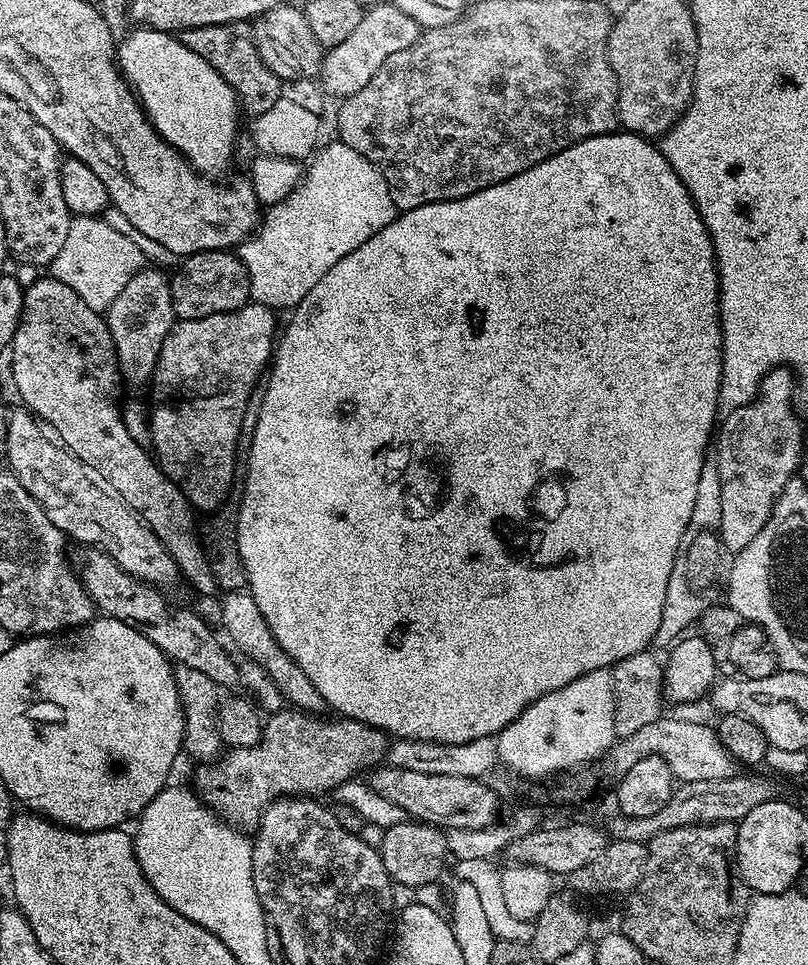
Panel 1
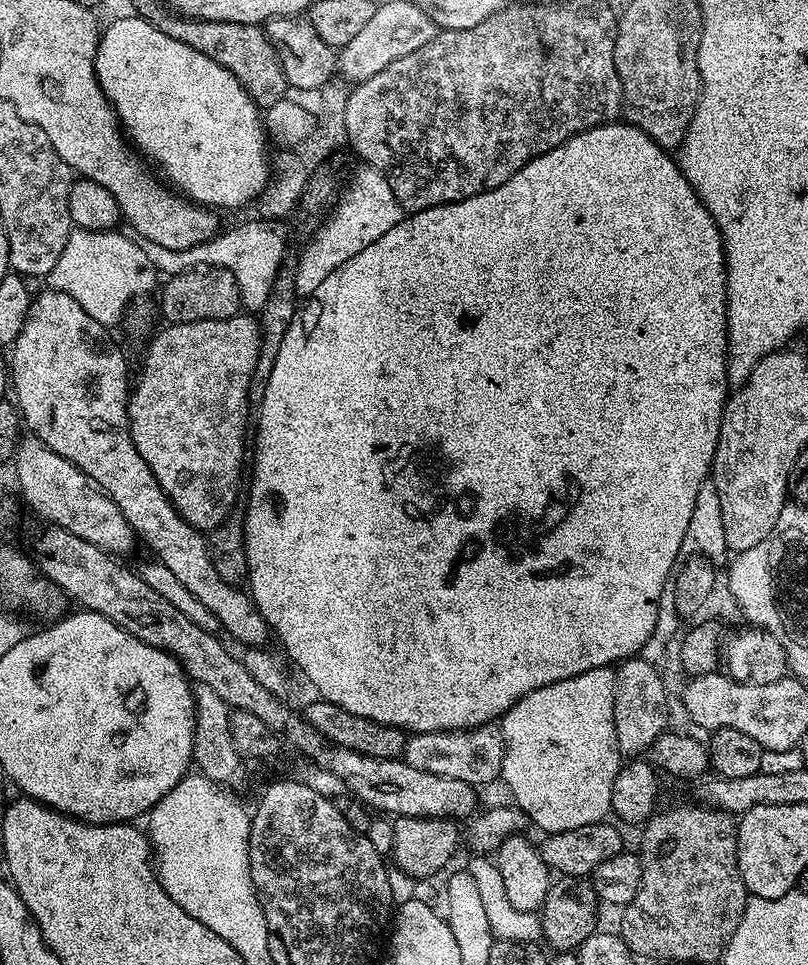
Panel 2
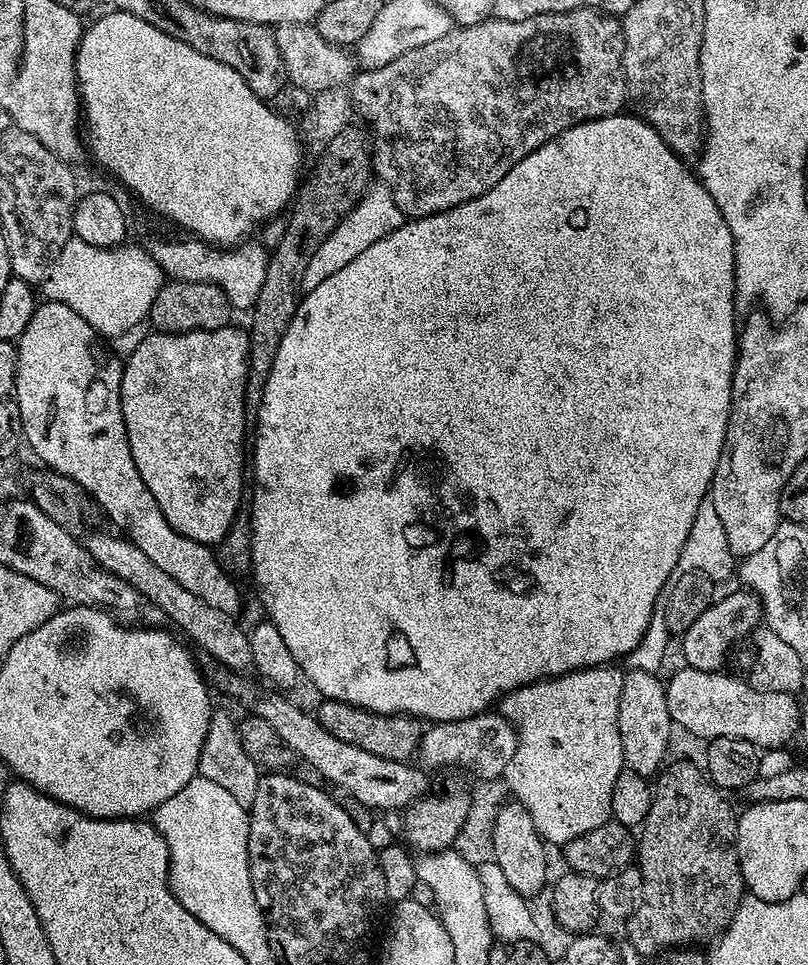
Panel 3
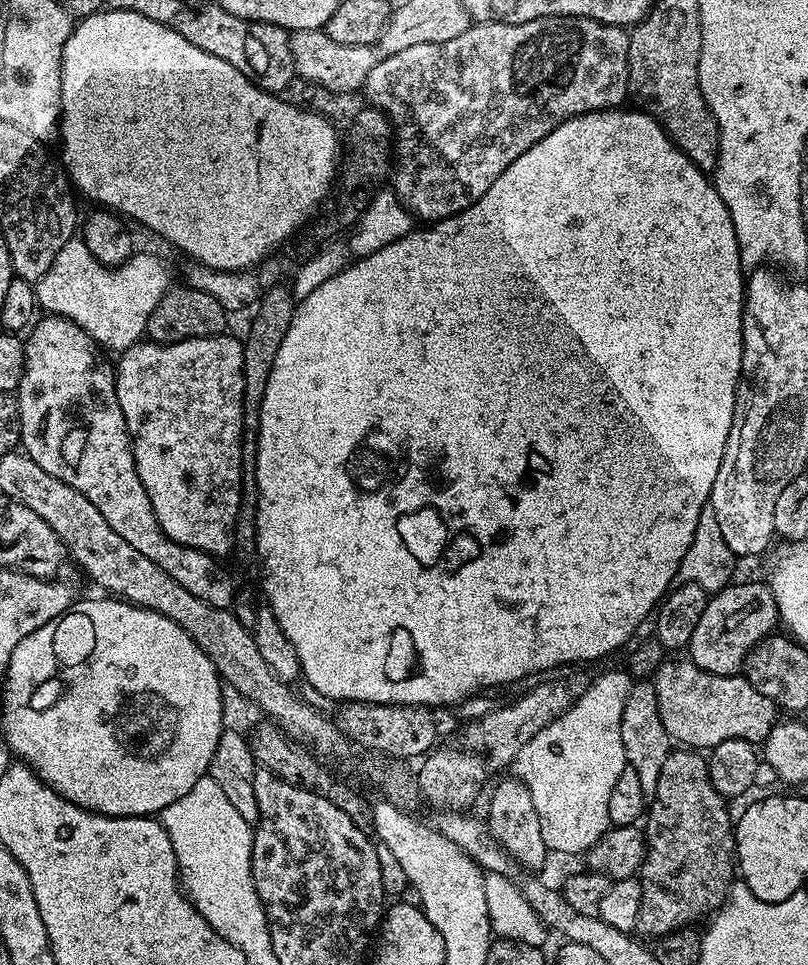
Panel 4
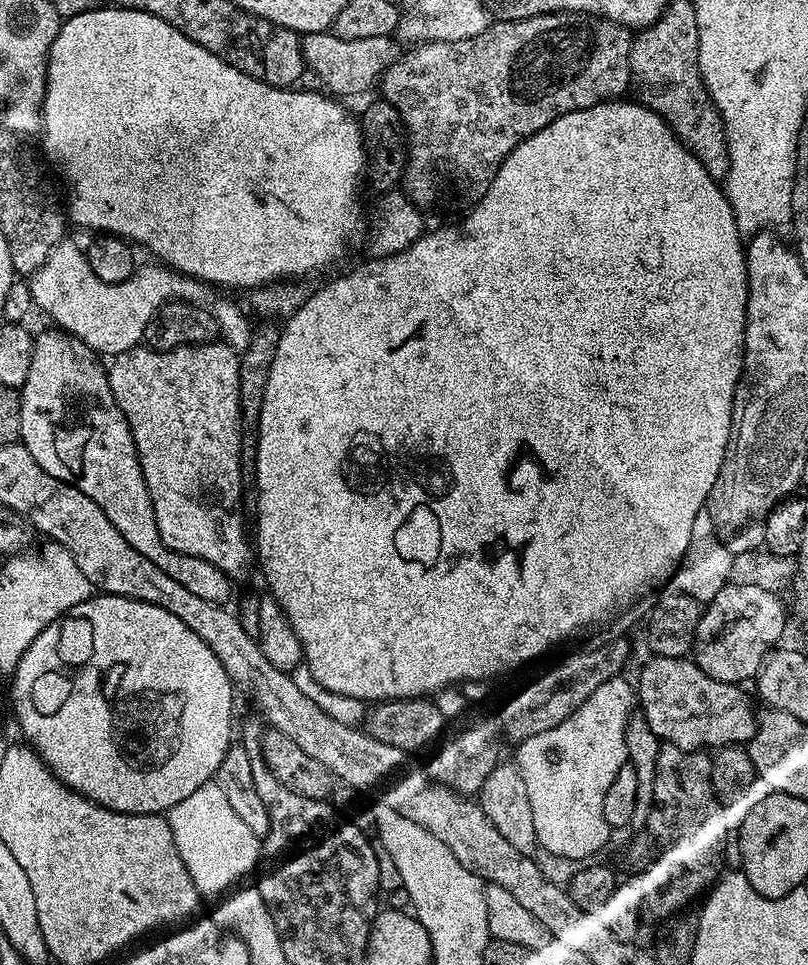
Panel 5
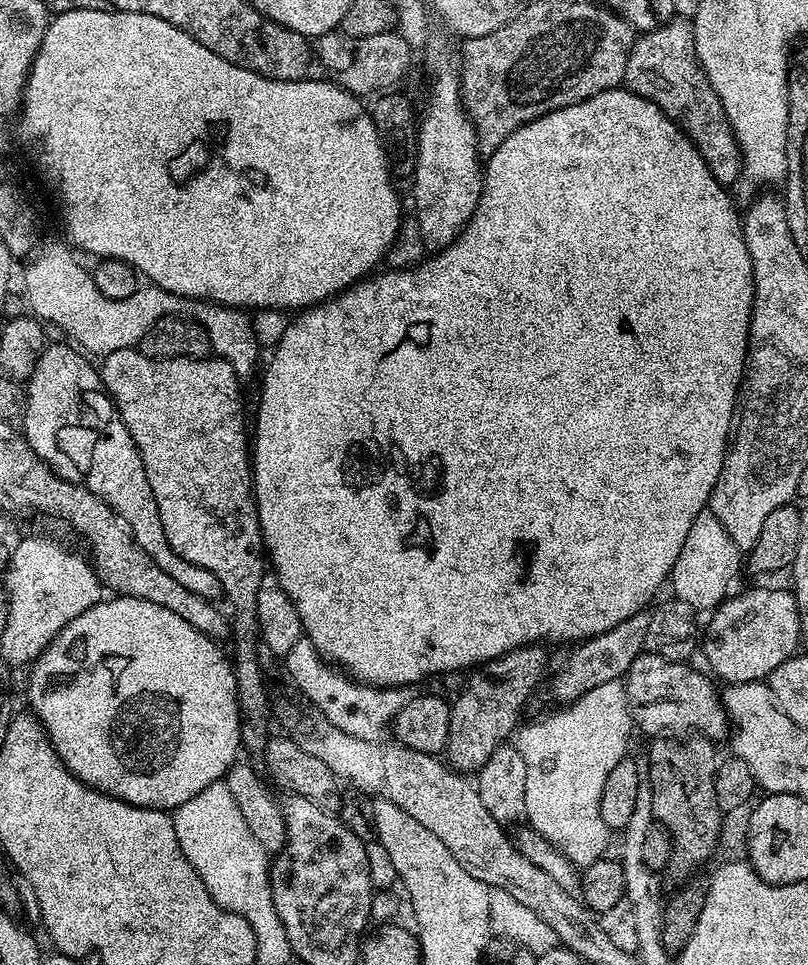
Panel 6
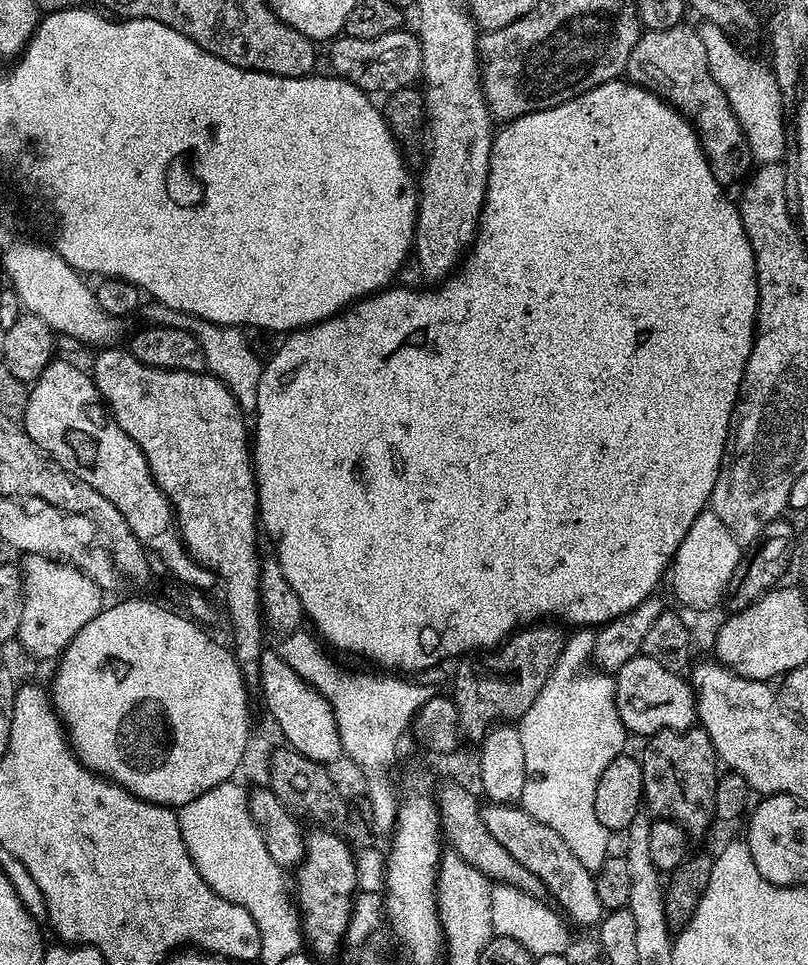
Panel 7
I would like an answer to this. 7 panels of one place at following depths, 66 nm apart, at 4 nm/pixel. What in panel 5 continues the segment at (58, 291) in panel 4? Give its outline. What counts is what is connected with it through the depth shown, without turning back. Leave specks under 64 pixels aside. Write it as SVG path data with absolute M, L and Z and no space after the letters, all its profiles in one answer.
M65 238L30 277L32 303L52 319L53 325L77 336L101 357L114 358L144 340L146 326L163 304L177 300L184 292L196 292L196 280L167 266L151 263L145 268L137 267L132 276L119 284L107 284L94 274L85 249L79 248L71 238Z

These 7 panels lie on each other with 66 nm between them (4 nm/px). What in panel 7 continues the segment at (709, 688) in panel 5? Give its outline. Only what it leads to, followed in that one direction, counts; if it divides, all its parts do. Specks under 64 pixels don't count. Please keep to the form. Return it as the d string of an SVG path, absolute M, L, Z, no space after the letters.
M639 655L626 662L615 673L616 708L629 733L647 738L656 732L686 732L694 724L694 693L679 671L662 666L654 658Z

